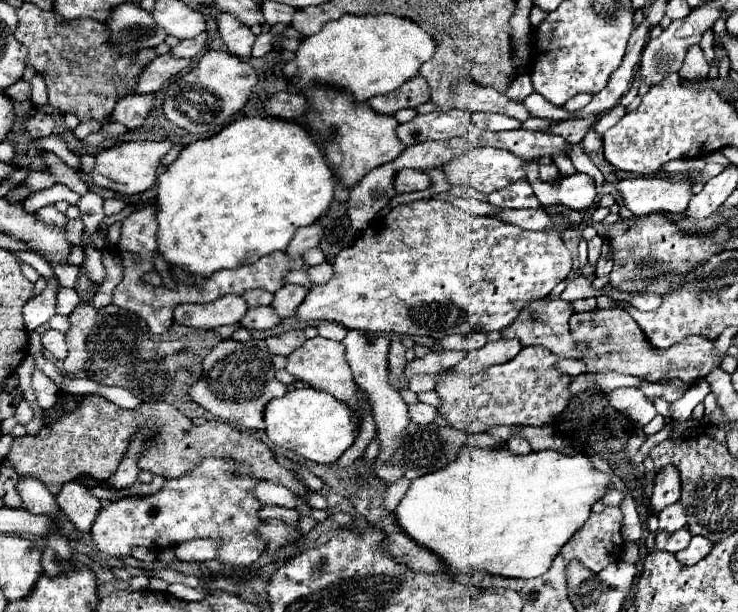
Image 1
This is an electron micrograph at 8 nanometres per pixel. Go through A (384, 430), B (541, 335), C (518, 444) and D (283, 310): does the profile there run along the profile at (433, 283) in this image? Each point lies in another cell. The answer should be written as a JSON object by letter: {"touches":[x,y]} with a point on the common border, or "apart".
{"A":{"touches":[357,329]},"B":{"touches":[520,308]},"C":"apart","D":{"touches":[301,303]}}

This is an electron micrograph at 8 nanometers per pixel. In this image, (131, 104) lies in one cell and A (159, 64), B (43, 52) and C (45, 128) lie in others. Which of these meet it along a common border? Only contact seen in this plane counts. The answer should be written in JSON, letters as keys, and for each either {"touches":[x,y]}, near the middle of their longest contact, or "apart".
{"A":{"touches":[144,94]},"B":{"touches":[118,100]},"C":"apart"}

